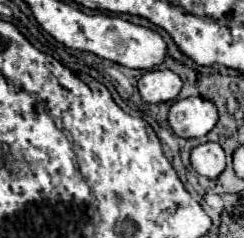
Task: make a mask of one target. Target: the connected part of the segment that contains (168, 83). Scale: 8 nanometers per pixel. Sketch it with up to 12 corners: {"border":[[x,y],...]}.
{"border":[[170,69],[148,71],[138,81],[146,103],[178,97],[182,81]]}

